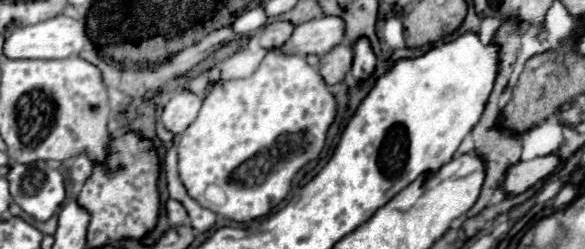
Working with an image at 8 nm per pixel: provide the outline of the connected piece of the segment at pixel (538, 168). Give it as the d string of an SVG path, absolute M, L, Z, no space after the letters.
M556 153L536 157L532 161L516 163L514 167L508 169L502 185L510 195L518 195L518 193L526 191L528 187L532 187L536 181L550 175L558 165L560 165L560 157Z

